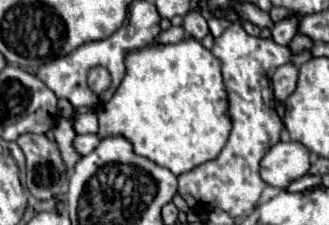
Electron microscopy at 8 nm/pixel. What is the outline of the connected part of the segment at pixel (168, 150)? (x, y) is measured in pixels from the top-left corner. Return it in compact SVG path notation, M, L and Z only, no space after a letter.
M196 39L176 45L150 45L126 57L126 75L114 97L98 111L100 137L122 135L134 145L134 153L170 169L174 175L188 173L202 161L214 161L230 135L230 115L226 113L226 87L222 85L222 63Z

